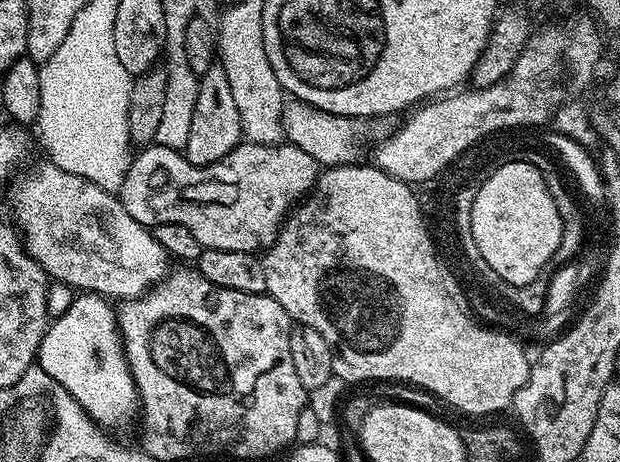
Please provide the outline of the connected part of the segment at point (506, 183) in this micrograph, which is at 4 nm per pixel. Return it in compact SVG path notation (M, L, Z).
M519 160L497 167L478 184L473 200L471 232L485 263L497 272L497 276L501 276L508 287L524 286L547 269L547 262L561 244L563 221L541 172L537 172L533 164Z

